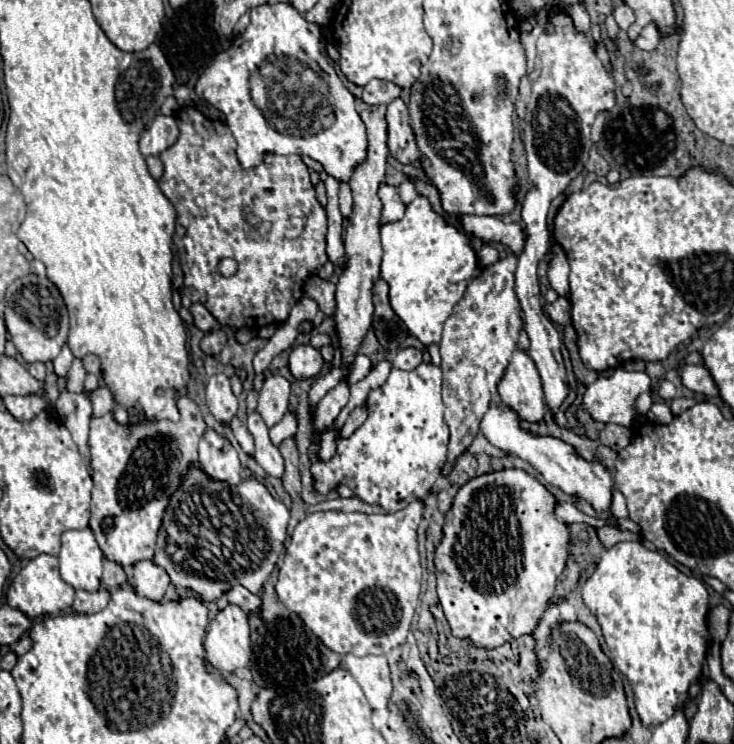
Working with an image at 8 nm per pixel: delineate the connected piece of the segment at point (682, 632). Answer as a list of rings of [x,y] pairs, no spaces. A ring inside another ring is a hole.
[[[621,542],[609,548],[597,562],[593,576],[583,586],[583,600],[601,624],[613,664],[627,676],[635,692],[635,708],[641,722],[645,726],[661,724],[679,704],[687,704],[685,712],[691,716],[695,712],[695,702],[687,698],[687,688],[699,680],[707,650],[709,594],[705,584],[695,576],[679,572],[655,550],[649,550],[639,542]]]

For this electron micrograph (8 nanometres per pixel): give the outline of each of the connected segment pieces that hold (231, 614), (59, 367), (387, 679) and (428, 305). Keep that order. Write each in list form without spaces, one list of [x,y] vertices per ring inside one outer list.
[[[227,604],[211,620],[205,636],[207,660],[221,672],[247,666],[251,658],[249,616],[237,604]]]
[[[63,346],[63,348],[61,348],[61,352],[59,352],[59,356],[53,360],[55,374],[57,374],[57,376],[67,376],[67,372],[69,372],[69,368],[71,368],[73,358],[75,358],[75,356],[71,354],[69,346]]]
[[[351,656],[343,658],[347,670],[355,676],[361,684],[369,704],[373,710],[387,710],[393,684],[391,684],[391,670],[387,656]]]
[[[417,196],[407,206],[403,220],[381,226],[381,244],[381,278],[389,284],[391,308],[425,346],[437,344],[443,324],[463,298],[467,284],[481,272],[469,236],[437,214],[427,196]]]

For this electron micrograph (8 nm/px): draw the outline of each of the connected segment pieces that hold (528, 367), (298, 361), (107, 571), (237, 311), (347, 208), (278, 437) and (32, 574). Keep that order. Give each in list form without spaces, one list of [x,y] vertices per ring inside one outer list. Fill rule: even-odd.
[[[515,350],[505,374],[497,386],[501,400],[513,408],[523,420],[539,422],[545,414],[541,378],[535,362],[525,350]]]
[[[295,346],[289,354],[289,370],[295,378],[315,378],[323,370],[323,358],[313,346]]]
[[[105,560],[105,562],[103,562],[103,582],[105,582],[107,588],[117,588],[117,586],[121,586],[125,580],[127,580],[125,570],[123,570],[119,564],[115,564],[115,562],[111,562],[111,560]]]
[[[181,108],[175,118],[181,126],[181,134],[179,140],[159,156],[165,164],[159,188],[177,212],[173,242],[181,254],[184,274],[179,291],[182,306],[189,308],[193,303],[201,302],[221,324],[229,324],[233,316],[235,328],[247,326],[259,330],[269,324],[285,322],[293,306],[293,284],[305,282],[327,262],[327,216],[315,198],[315,188],[309,182],[309,168],[295,154],[267,154],[257,168],[245,170],[235,156],[235,138],[223,122],[211,122],[195,108]],[[227,256],[235,258],[239,264],[237,272],[229,278],[217,272],[219,260]]]
[[[341,182],[339,204],[341,204],[341,214],[347,218],[347,216],[351,214],[351,208],[353,208],[353,198],[351,198],[351,188],[349,188],[349,184],[345,184],[345,182]]]
[[[287,412],[283,416],[283,420],[269,430],[269,436],[271,436],[271,442],[275,446],[279,446],[285,438],[295,436],[295,432],[297,432],[297,416],[295,416],[295,412]]]
[[[41,554],[29,560],[27,566],[15,576],[15,580],[7,590],[7,604],[19,608],[29,618],[43,616],[43,614],[57,614],[59,610],[69,608],[73,604],[73,598],[75,598],[75,588],[71,588],[71,584],[61,580],[57,568],[57,556],[51,554]]]

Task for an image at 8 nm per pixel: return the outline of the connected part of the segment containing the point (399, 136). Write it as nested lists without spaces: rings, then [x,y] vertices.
[[[397,98],[387,106],[387,136],[389,150],[395,160],[401,164],[415,164],[419,160],[419,146],[415,134],[411,132],[411,118],[407,104]]]

